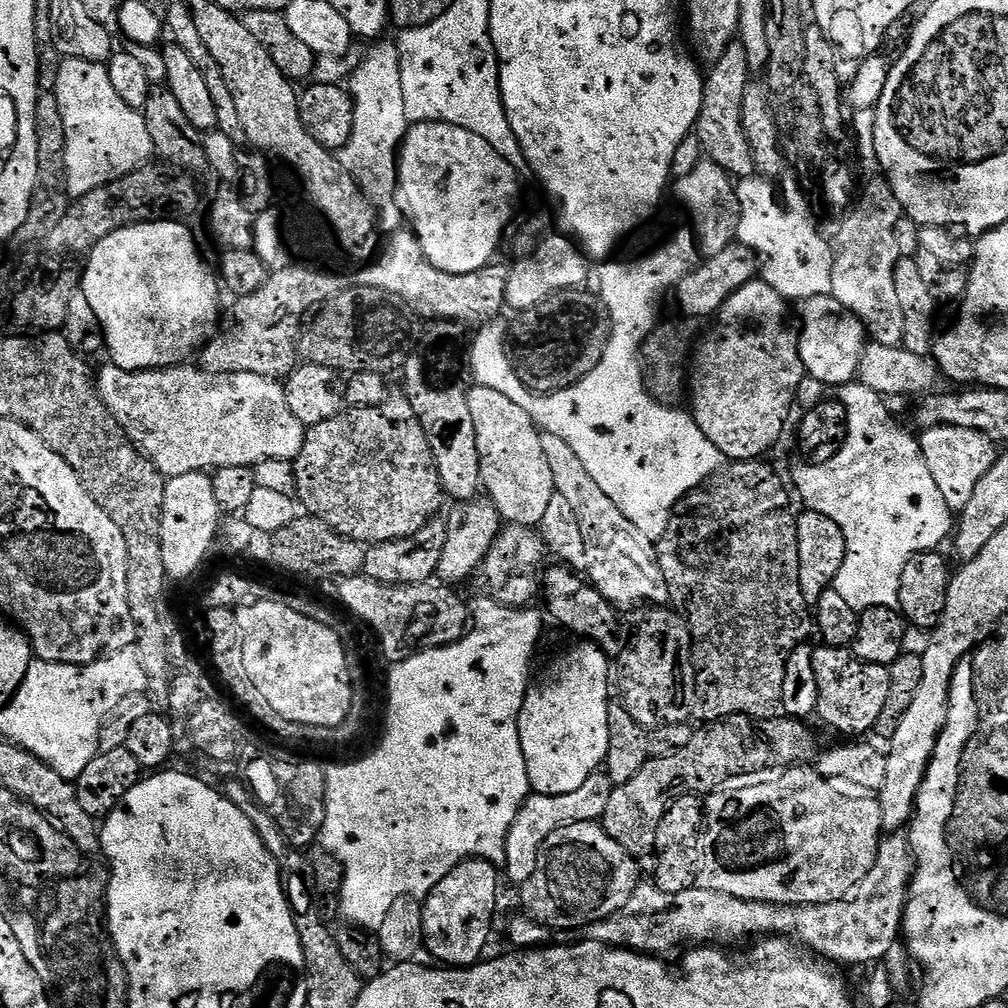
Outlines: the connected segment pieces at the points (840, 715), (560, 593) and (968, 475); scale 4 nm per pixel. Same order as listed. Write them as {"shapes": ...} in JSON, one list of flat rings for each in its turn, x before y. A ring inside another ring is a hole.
{"shapes":[[[817,647,814,651,814,678,818,678,818,706,816,716,824,724,829,724,844,738,860,738,863,732,871,733,875,729,878,718,886,707,886,698,890,695,890,674,882,664,871,664,856,657,848,648]],[[567,566,556,567,560,568,548,568,542,576,542,599,544,598,544,604,548,607,547,615,552,615,566,631,580,636,576,638,599,642,609,653,619,653,622,640,621,637,620,640,616,637,620,632,617,605,610,603,583,575]],[[954,426,925,428,918,439,926,466,930,466,930,474,938,491,942,493,942,498,946,498,946,506,953,513,963,512,966,502,970,502,970,494,974,494,974,486,978,486,978,482,982,482,982,478,992,469,998,455,997,445,978,430,962,430]]]}

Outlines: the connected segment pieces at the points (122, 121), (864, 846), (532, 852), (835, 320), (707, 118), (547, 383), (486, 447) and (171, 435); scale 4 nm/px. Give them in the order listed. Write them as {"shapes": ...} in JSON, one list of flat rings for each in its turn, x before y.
{"shapes":[[[65,59,58,70,56,96,66,134,66,170,69,197,79,198,90,190,101,188,111,180,122,178,151,161,154,156,150,130,146,130,143,111,126,106,110,83,110,74,103,64]],[[788,766,776,775,780,774,781,776,776,776,773,780,764,780,761,784,748,784,745,788,728,786,707,797,704,821,704,857,702,858,699,887,706,890,718,890,722,894,734,894,734,898,753,900,763,904,795,906,797,904,829,904,840,900,846,894,850,894,850,890,854,890,854,886,858,886,858,882,862,882,862,878,866,878,866,874,870,874,870,866,874,866,874,862,878,858,878,850,884,832,882,806,879,799,868,794,847,796,846,793,836,789,839,787,833,781,821,776,812,766]],[[601,770,590,774,578,790,571,794,532,794,525,800,514,818,514,826,510,826,510,834,506,838,506,862,503,867,508,871,508,876,516,886,524,884,534,874,536,861,534,859,540,847,558,830,574,822,599,821,603,817,606,806,610,803,610,794,614,785,608,773]],[[832,295,799,301,798,308,801,324,798,328,800,357,804,363,805,373,825,386,853,383,860,370,866,343,863,322,852,312,846,312,842,302,835,300]],[[733,42,726,50,726,54,722,54,722,58,718,58,718,62,711,65,710,71,707,73,702,94,702,110,698,114,694,129,707,159,722,166,730,176,738,180,751,178,756,172,753,166,753,152,746,140,746,130,742,128,742,98,746,95,746,86,749,82,750,71,747,66,746,51,743,50,743,46,739,42]],[[584,291,560,292,548,300,543,300,529,312,521,312,515,317,516,325,513,323,510,328,510,355,521,385,527,391,547,394,566,390,586,378,586,374,590,374,590,370,594,370,594,366,602,362,602,354,612,333,612,319,599,295,592,293,591,296]],[[473,386,468,392,470,398,470,414,474,414,474,434,478,438,478,458,480,459,480,483,487,499,494,502,501,521,509,525,535,529,546,518,546,506,550,506,550,498,554,498,554,473,550,470,550,462,546,462,546,454,542,450,540,429,518,402,510,402,498,390,490,390]],[[111,362,105,364,100,377,94,380,100,401,112,411,128,439,166,478,226,466,254,466,266,458,295,461,302,450,306,426,294,418,279,380,249,372,213,376,199,367,191,368,188,362,170,368,146,368,143,372,122,370]]]}

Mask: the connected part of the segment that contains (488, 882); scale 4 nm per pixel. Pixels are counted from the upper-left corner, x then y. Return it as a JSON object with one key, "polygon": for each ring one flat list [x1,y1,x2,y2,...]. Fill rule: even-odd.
{"polygon":[[464,860,454,866,454,870,450,870,450,874,446,874,446,878,442,878,442,882,438,882,432,892,423,897,424,948,436,959,433,961,444,966,466,968,485,955,484,947,492,936,492,919,496,916,496,895,500,892,500,876,496,872,499,872,497,865,491,864,489,860]]}

